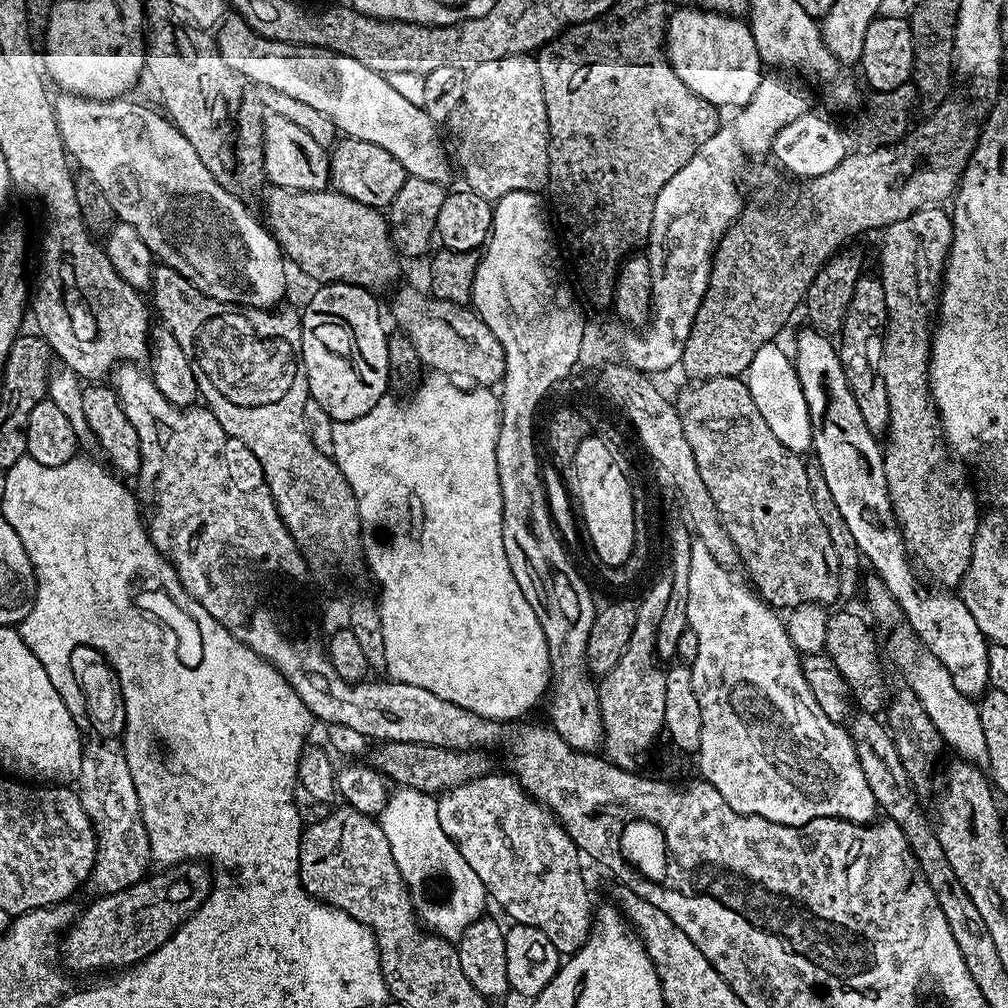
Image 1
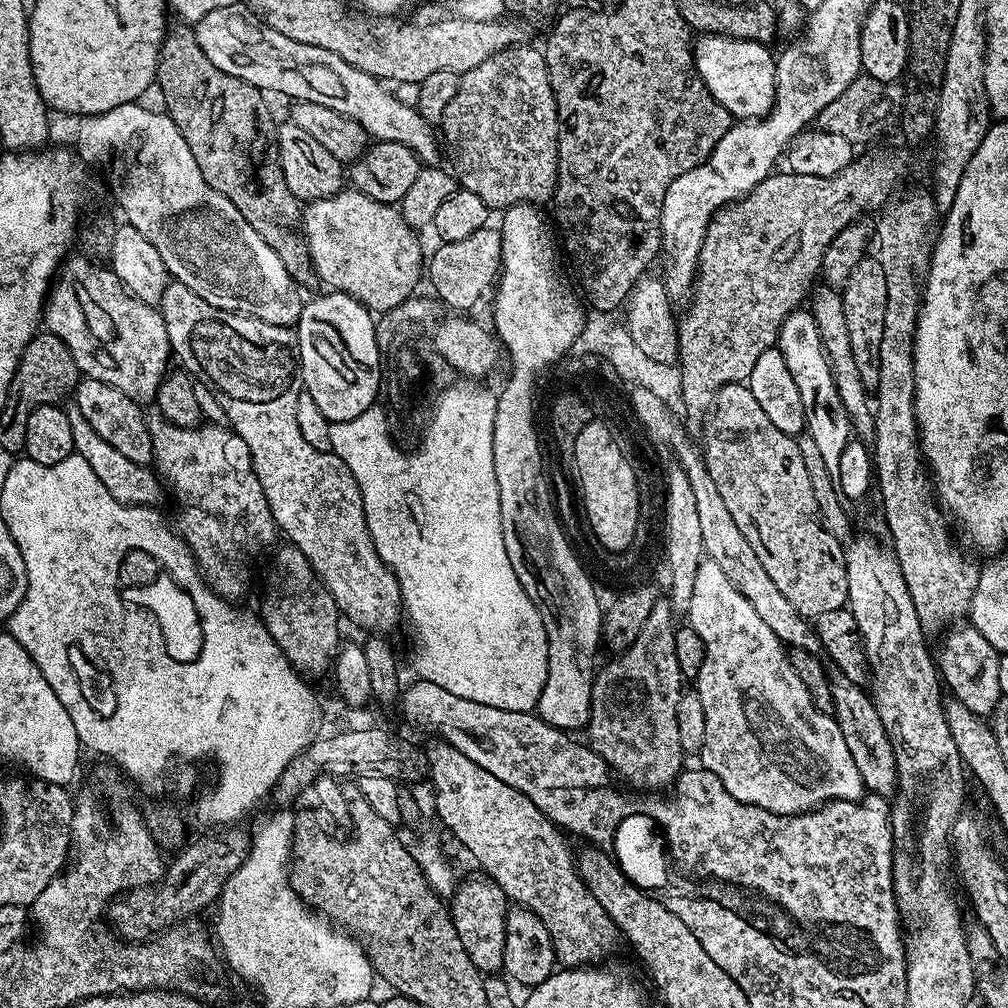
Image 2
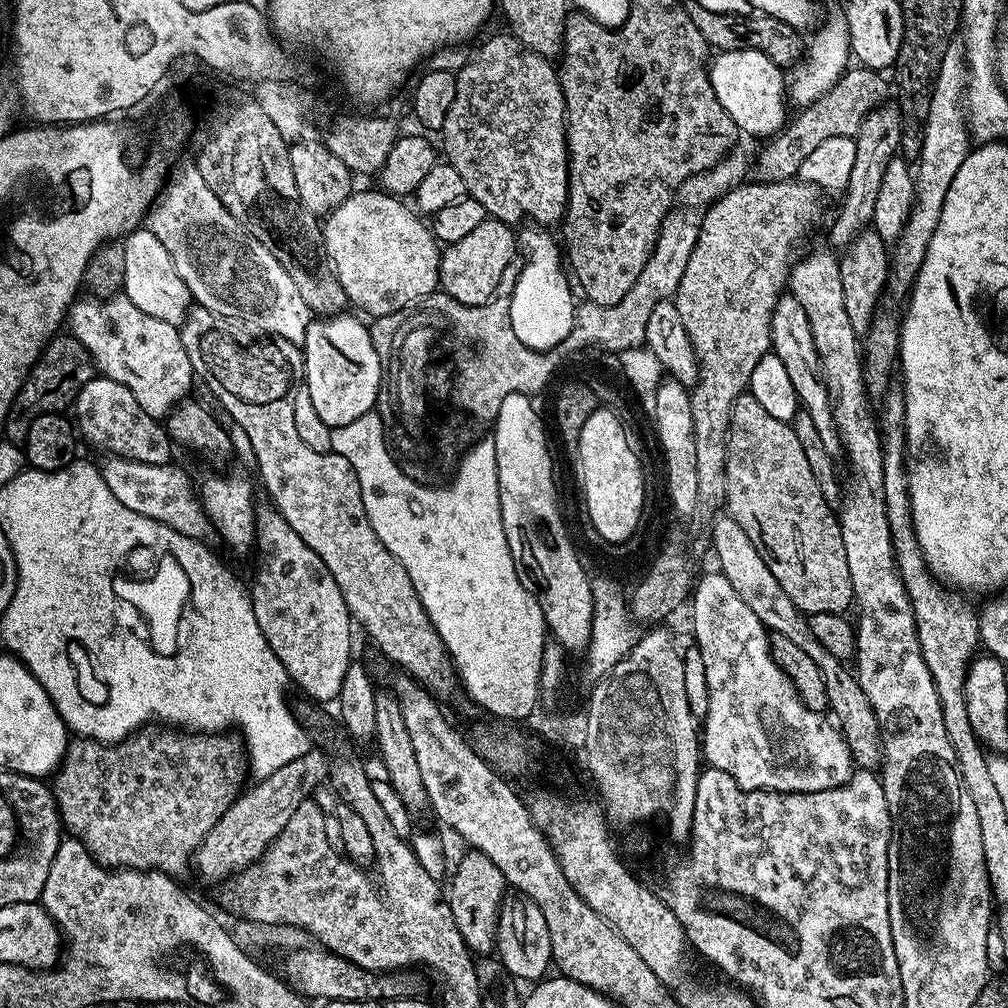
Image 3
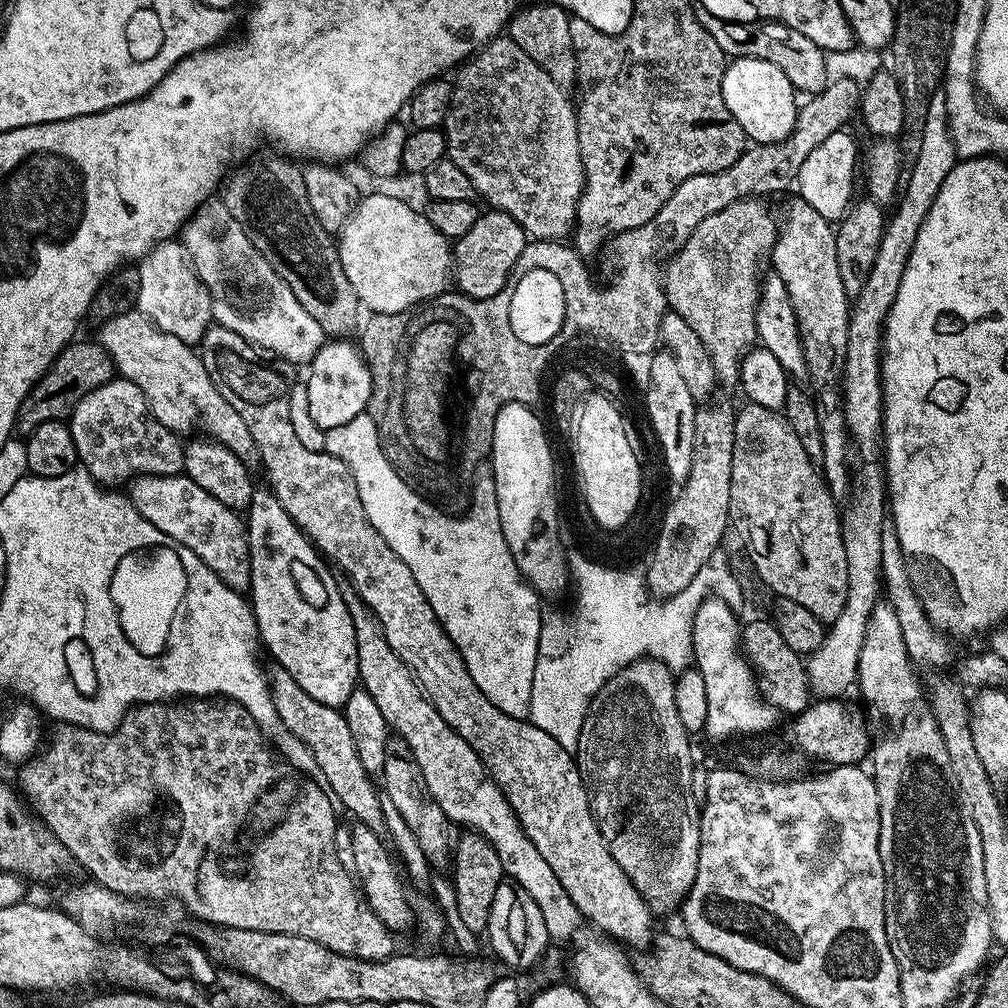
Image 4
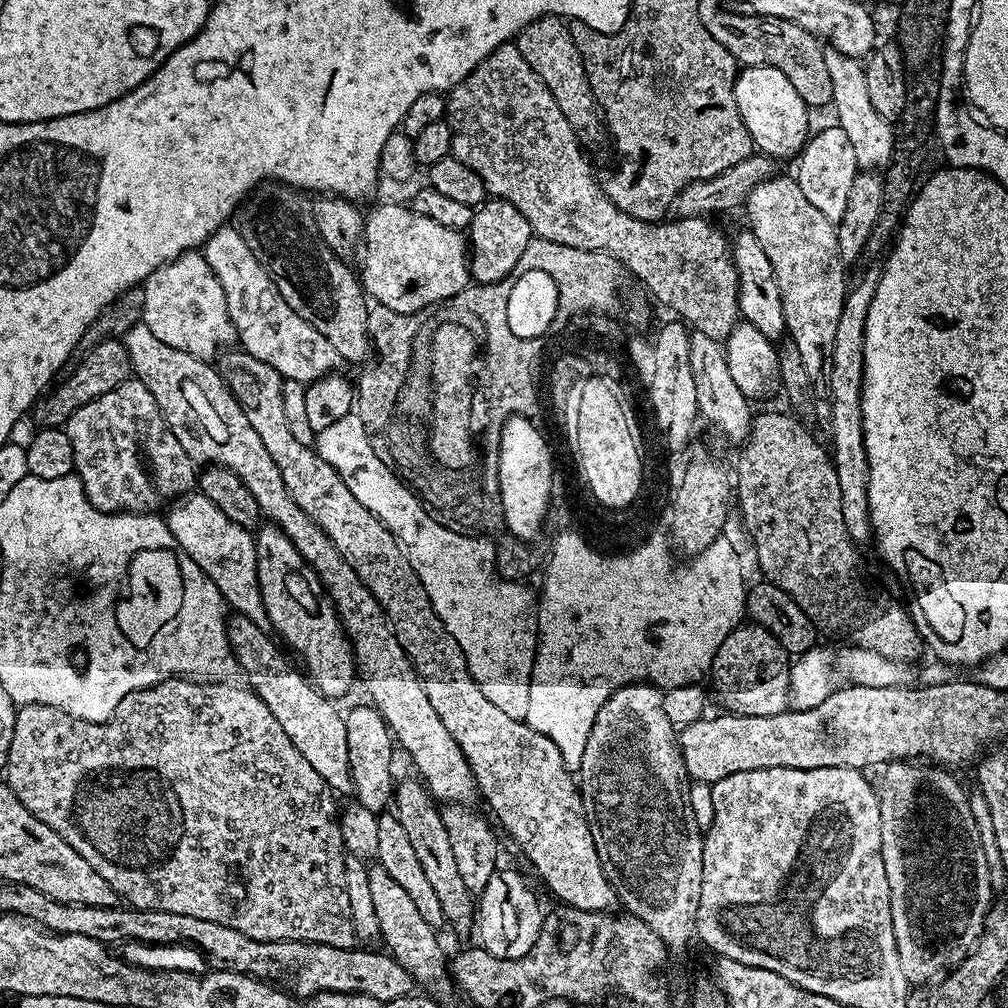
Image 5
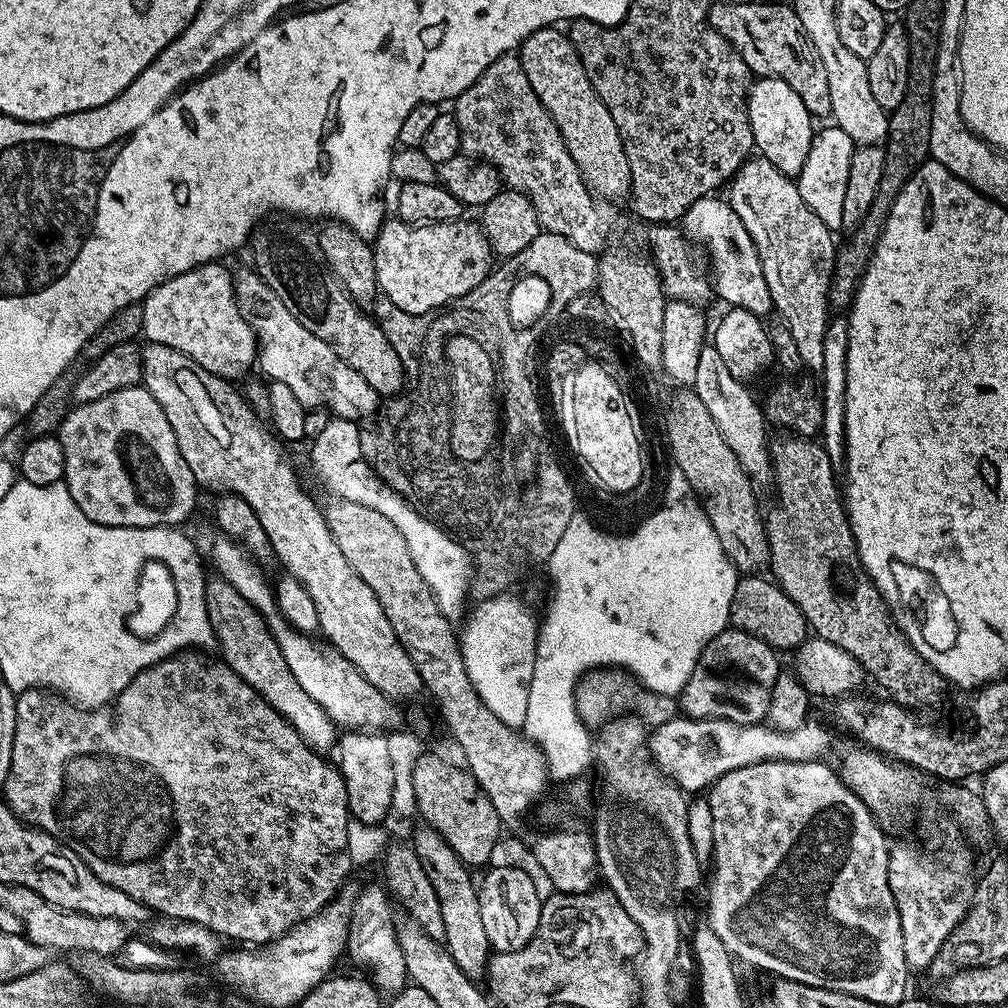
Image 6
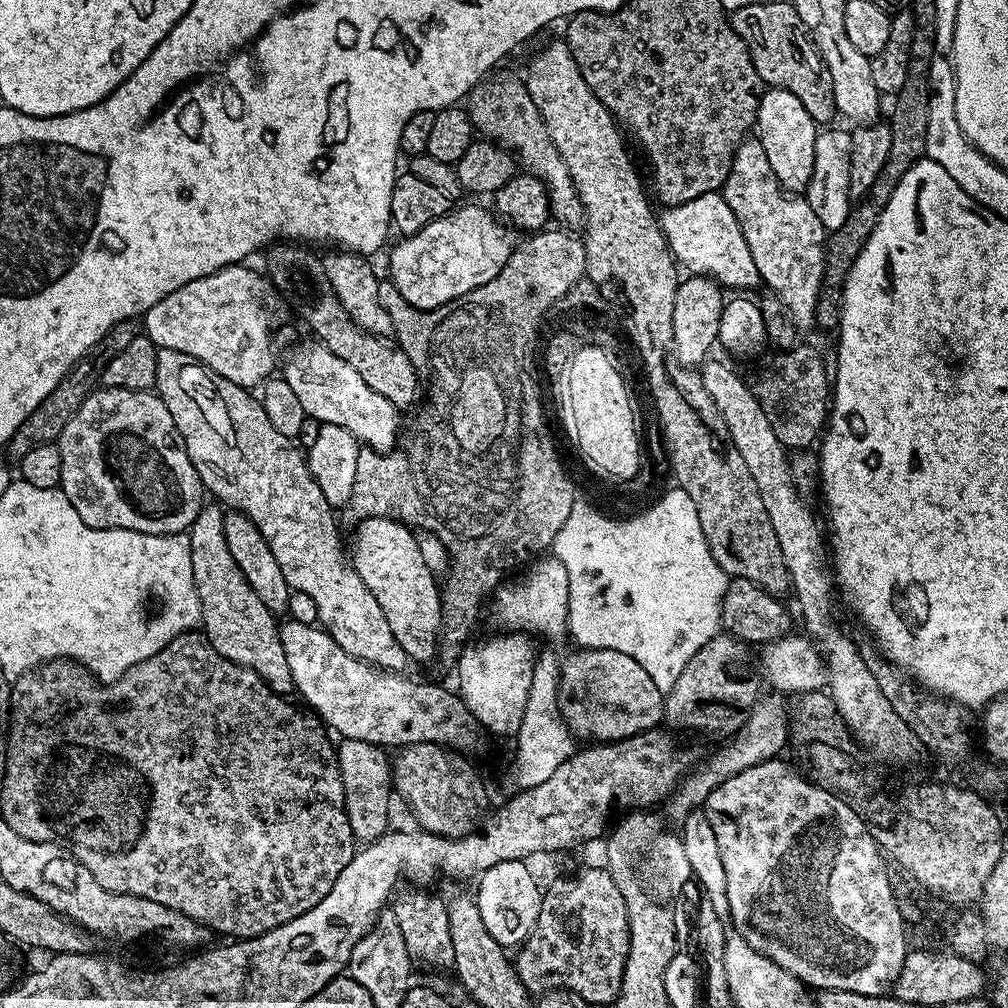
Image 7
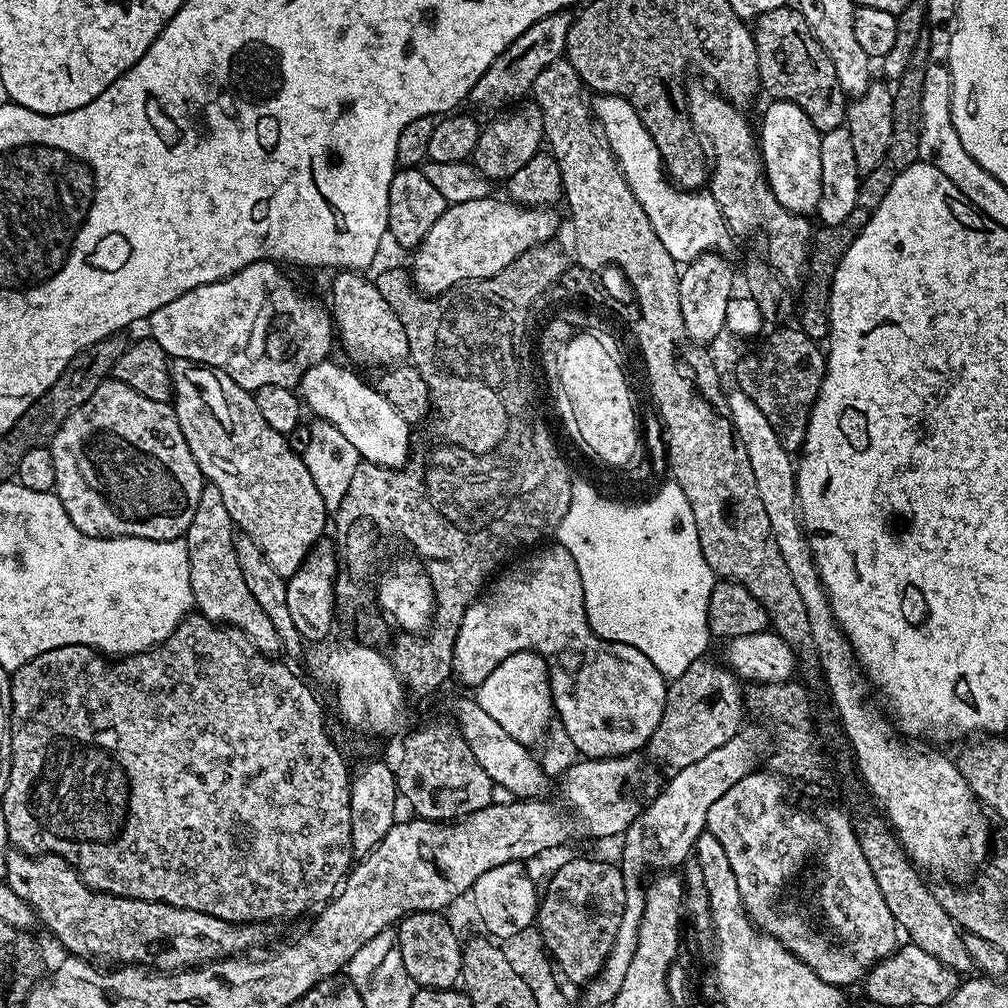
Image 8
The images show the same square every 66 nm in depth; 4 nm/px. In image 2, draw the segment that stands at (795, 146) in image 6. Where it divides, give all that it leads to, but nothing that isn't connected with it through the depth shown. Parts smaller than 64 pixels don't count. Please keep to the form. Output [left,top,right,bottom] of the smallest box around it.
[694,35,776,121]

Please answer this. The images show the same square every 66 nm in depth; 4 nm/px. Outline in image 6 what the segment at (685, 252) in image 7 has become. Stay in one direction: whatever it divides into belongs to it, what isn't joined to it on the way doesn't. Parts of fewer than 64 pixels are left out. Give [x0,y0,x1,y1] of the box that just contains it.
[682,195,773,318]

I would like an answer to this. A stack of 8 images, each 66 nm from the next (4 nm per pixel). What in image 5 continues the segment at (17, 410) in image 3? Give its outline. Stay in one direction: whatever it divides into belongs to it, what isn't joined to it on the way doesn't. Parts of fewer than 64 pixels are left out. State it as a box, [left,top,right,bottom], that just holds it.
[30,339,133,429]

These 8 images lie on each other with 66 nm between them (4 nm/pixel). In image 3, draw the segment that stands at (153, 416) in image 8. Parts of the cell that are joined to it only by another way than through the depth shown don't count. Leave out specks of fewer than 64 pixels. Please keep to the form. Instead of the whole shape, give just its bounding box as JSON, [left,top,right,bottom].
[74,375,174,464]

